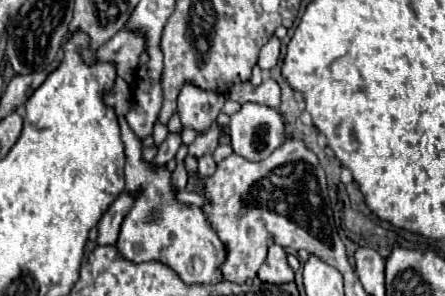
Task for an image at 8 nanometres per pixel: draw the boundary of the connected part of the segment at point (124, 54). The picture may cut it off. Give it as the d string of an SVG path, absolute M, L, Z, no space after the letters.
M121 30L103 46L97 48L95 58L99 62L115 62L117 76L121 76L125 82L133 82L143 48L145 40L141 34L133 30Z

